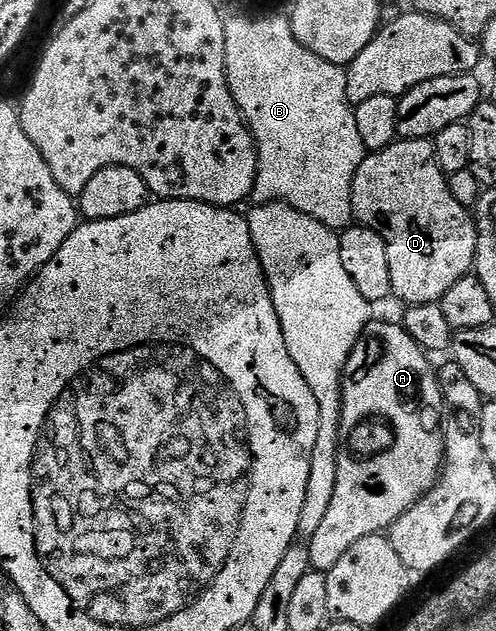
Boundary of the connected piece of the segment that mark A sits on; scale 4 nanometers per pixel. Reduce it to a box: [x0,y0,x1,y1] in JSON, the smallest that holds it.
[307,321,446,573]

